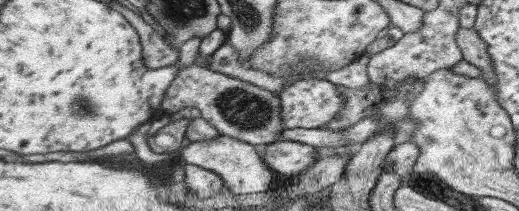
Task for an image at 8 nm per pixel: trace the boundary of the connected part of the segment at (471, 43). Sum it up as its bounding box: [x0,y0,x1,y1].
[454,26,496,96]

